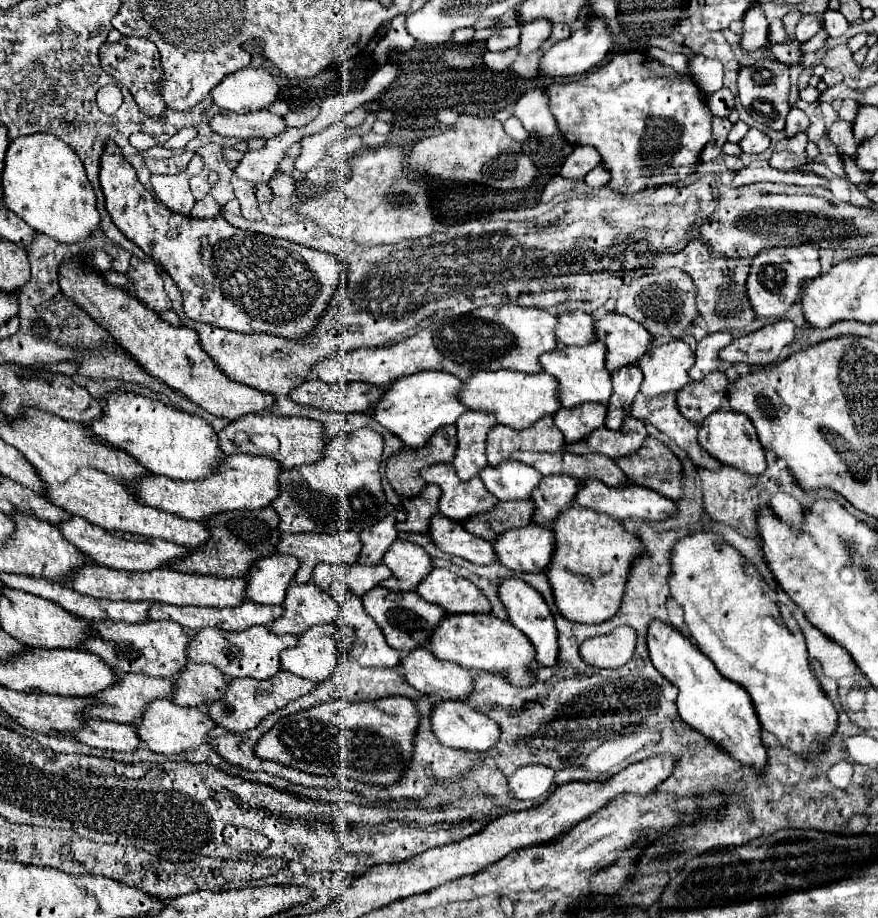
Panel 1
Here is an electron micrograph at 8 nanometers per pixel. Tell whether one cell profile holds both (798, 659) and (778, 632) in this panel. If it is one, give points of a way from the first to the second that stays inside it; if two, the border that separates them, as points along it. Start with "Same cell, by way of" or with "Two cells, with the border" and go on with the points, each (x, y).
Same cell, by way of (786, 644)

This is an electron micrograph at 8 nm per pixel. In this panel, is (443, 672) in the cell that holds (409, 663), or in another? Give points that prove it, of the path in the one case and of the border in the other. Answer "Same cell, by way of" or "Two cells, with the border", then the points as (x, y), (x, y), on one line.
Same cell, by way of (426, 665)

